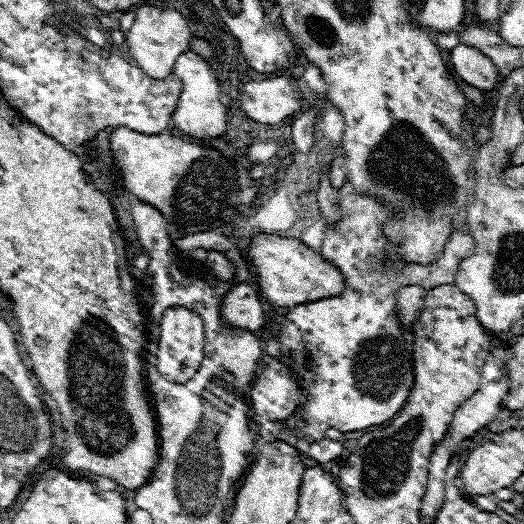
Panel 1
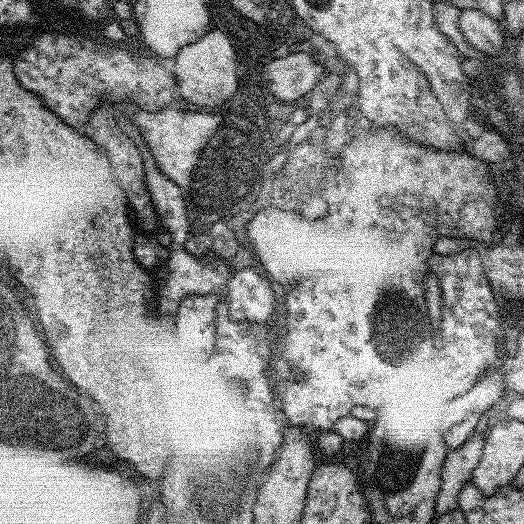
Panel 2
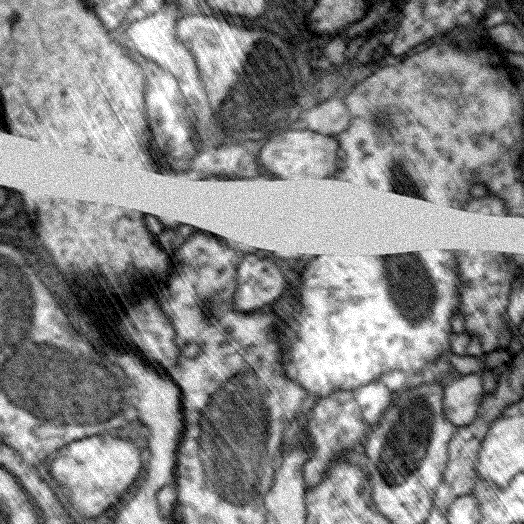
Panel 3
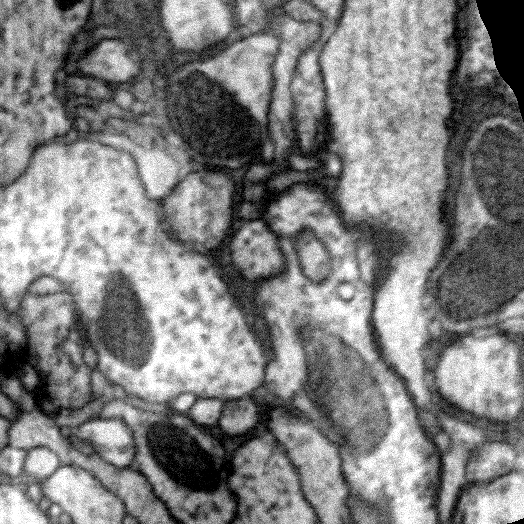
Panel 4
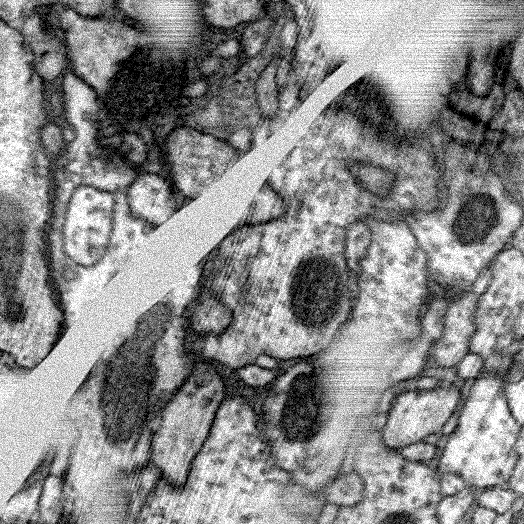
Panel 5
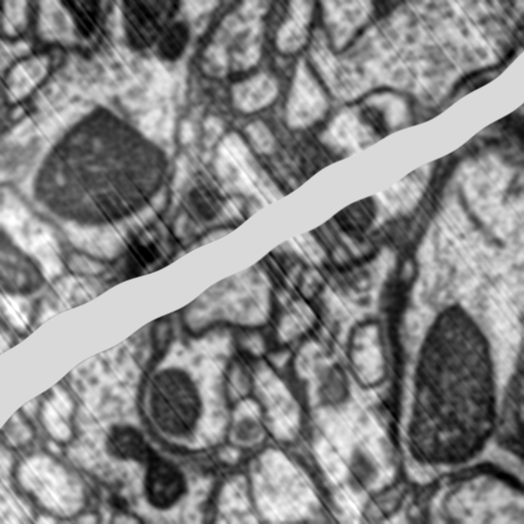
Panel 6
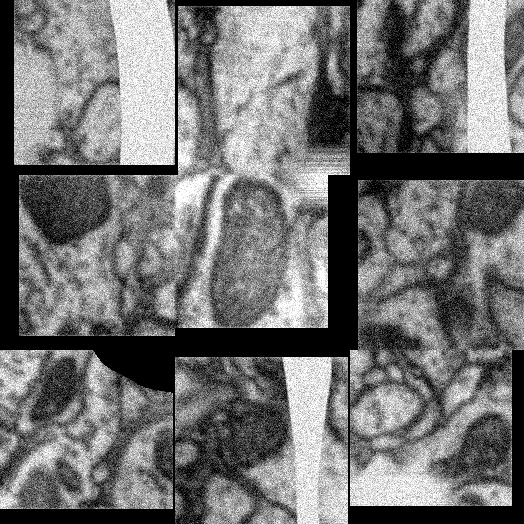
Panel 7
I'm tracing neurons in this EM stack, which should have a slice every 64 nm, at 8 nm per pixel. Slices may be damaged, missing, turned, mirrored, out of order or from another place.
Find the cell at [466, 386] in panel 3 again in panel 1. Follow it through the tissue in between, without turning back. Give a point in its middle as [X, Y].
[477, 412]

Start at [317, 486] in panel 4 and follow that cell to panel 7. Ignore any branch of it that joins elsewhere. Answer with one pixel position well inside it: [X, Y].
[112, 116]

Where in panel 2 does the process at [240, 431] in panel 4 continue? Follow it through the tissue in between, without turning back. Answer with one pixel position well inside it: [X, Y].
[328, 442]

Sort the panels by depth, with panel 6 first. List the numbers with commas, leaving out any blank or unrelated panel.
6, 7, 1, 5, 2, 4, 3

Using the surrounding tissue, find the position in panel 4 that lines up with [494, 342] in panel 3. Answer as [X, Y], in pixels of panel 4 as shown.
[64, 398]

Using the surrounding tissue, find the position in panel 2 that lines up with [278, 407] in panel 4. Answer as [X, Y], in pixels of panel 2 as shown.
[288, 453]

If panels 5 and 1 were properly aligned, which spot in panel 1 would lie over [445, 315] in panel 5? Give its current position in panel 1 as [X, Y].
[503, 363]

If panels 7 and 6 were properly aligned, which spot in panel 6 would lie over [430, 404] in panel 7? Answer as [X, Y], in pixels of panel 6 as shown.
[103, 507]

